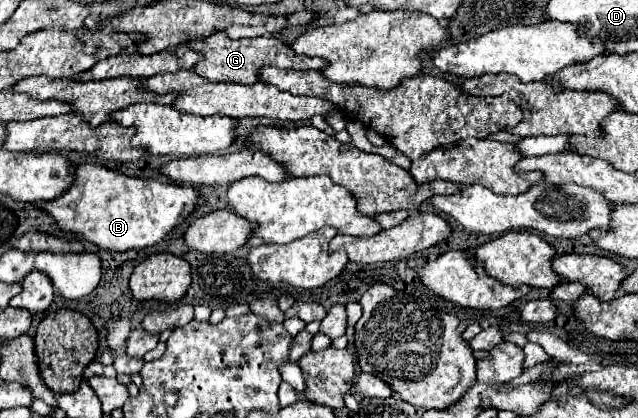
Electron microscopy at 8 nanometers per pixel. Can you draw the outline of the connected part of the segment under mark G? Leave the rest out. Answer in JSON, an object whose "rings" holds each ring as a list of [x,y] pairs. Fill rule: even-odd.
{"rings":[[[216,32],[208,40],[196,44],[196,50],[204,54],[204,60],[196,64],[196,72],[210,82],[256,84],[258,82],[258,70],[262,66],[276,66],[276,68],[288,68],[288,70],[324,70],[328,66],[328,62],[322,58],[298,56],[290,44],[286,44],[274,36],[232,40],[226,36],[226,32]]]}

